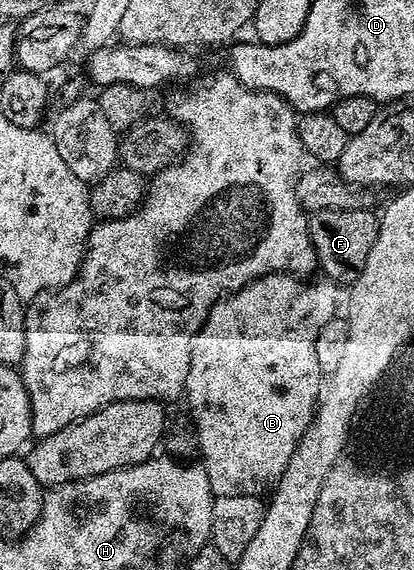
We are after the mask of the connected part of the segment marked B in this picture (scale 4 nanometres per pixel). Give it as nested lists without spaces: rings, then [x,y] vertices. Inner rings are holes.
[[[273,272],[266,276],[260,276],[252,280],[244,288],[237,288],[235,292],[217,299],[216,304],[210,310],[206,322],[196,331],[192,337],[190,346],[190,374],[186,374],[184,383],[184,396],[188,400],[188,408],[192,411],[192,424],[195,443],[198,445],[199,459],[204,465],[206,474],[210,478],[213,497],[217,496],[258,496],[263,497],[269,490],[275,489],[276,483],[282,478],[286,470],[286,462],[290,462],[290,454],[294,454],[294,446],[306,434],[306,430],[312,424],[312,417],[316,415],[316,405],[320,398],[322,387],[322,373],[318,366],[318,357],[314,354],[314,342],[318,342],[318,330],[326,326],[332,317],[337,315],[335,283],[320,278],[317,284],[307,284],[307,279],[293,276],[287,272]]]

